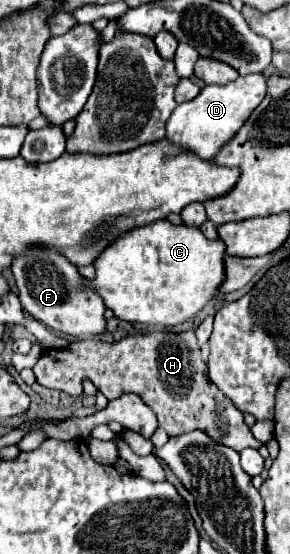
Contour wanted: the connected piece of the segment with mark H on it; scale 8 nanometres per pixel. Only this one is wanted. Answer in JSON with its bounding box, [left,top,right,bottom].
[33,329,259,451]

